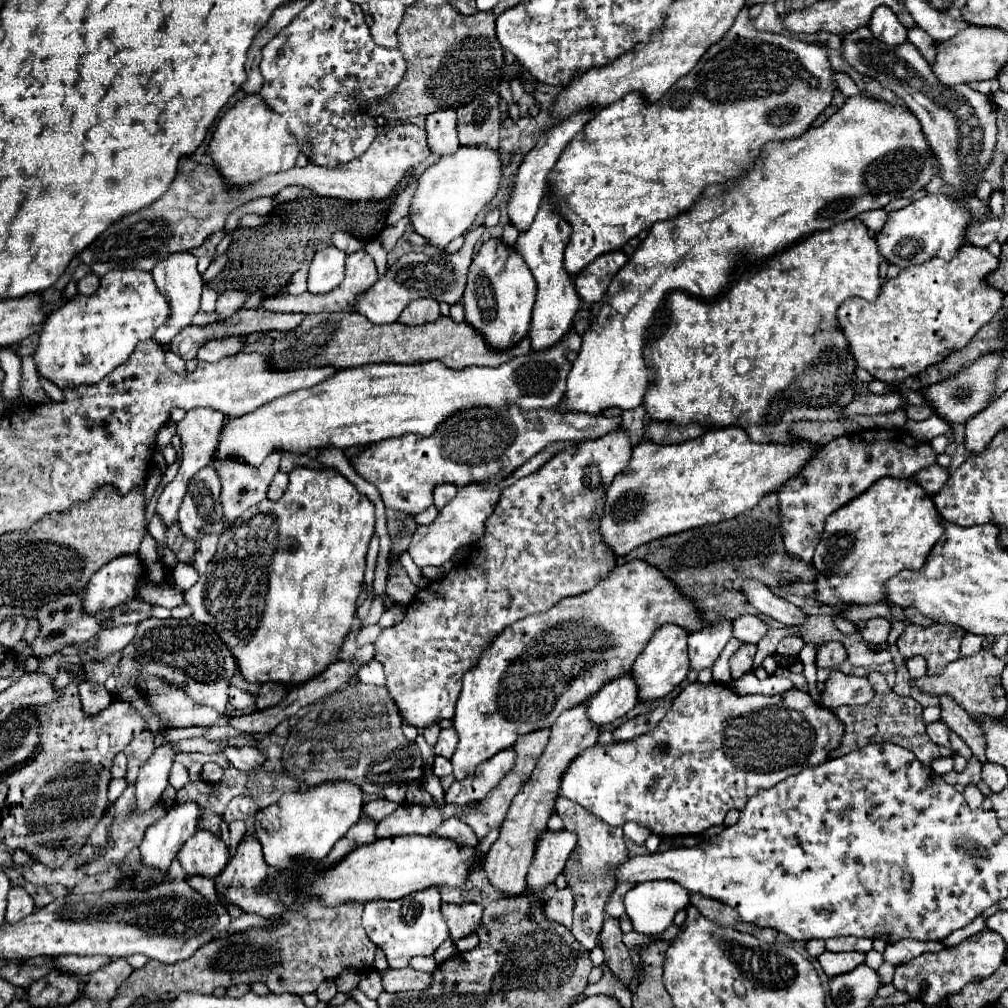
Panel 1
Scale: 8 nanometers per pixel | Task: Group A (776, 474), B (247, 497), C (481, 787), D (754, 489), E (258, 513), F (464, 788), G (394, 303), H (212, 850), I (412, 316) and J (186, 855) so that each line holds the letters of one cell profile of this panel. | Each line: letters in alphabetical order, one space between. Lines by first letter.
A D
B
C F
E
G
H J
I

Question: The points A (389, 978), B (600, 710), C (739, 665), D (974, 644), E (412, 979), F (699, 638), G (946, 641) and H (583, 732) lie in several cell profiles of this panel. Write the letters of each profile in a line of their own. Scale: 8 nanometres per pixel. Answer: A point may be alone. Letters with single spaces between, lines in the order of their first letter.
A E
B
C
D
F
G
H

